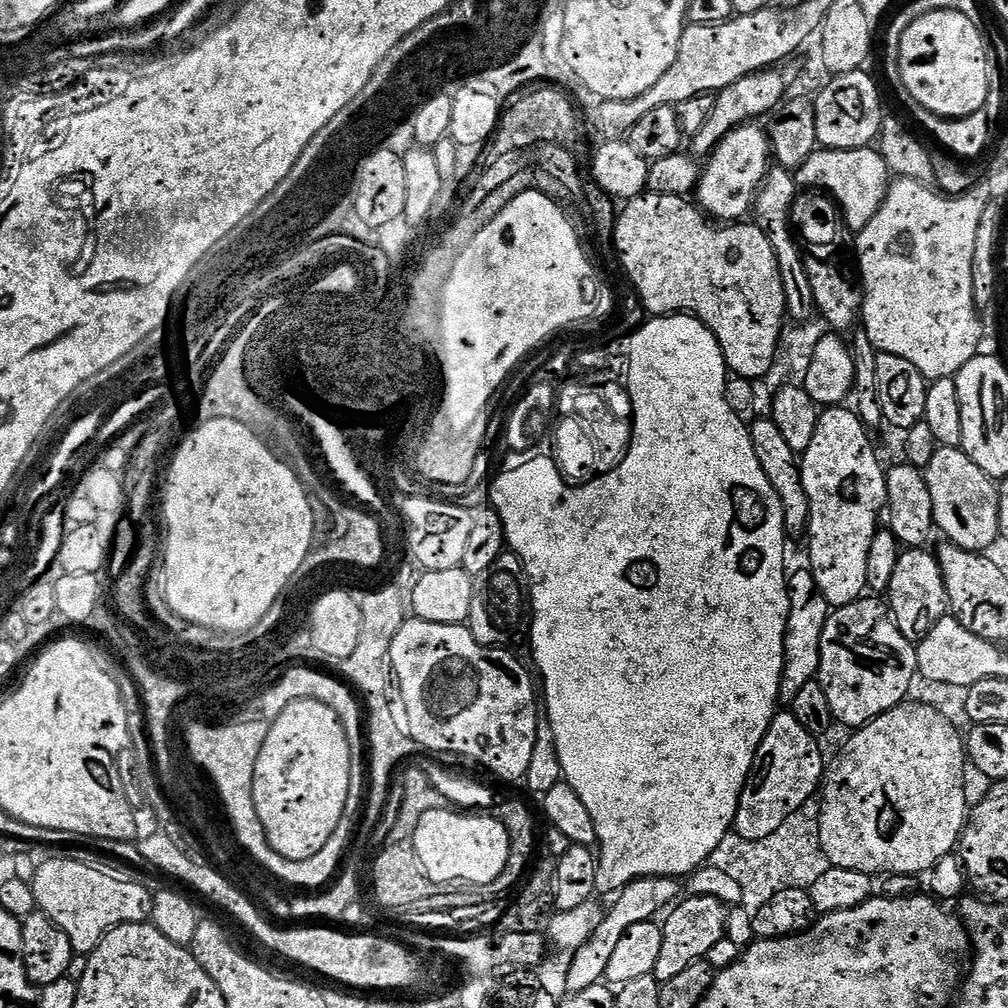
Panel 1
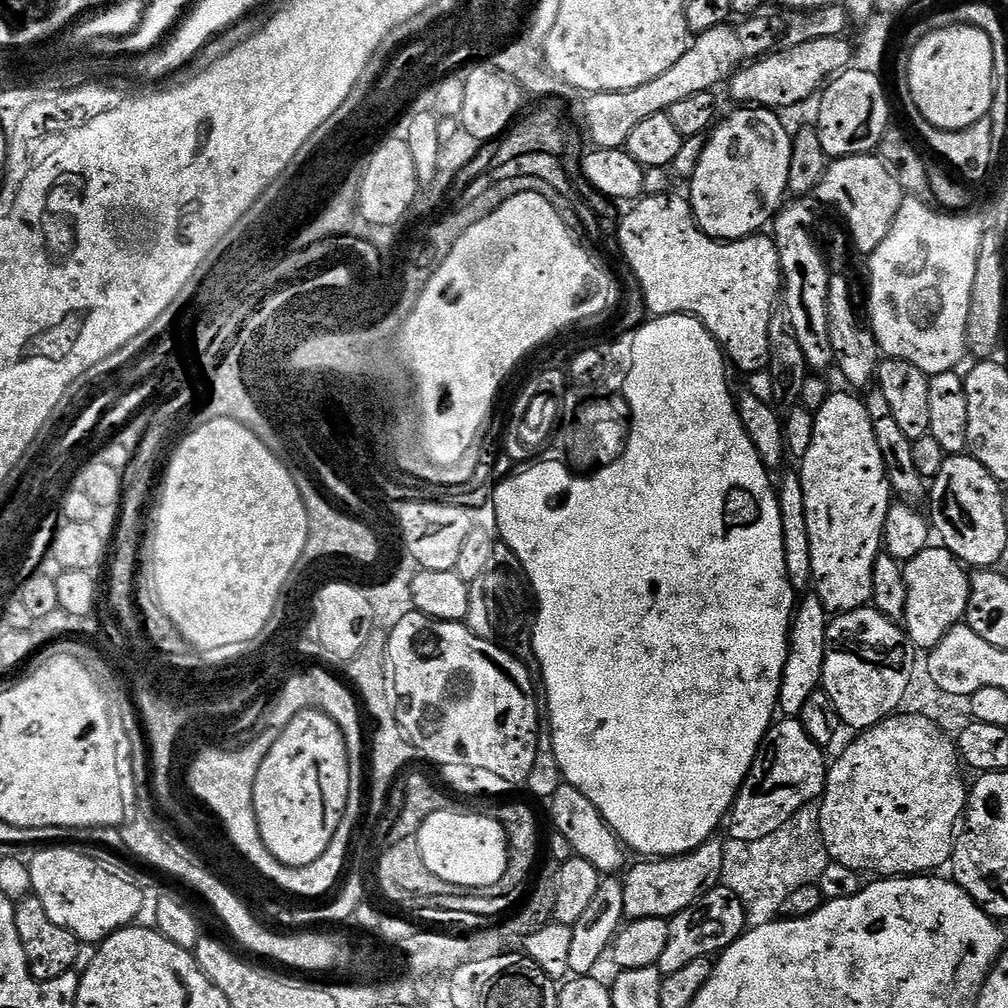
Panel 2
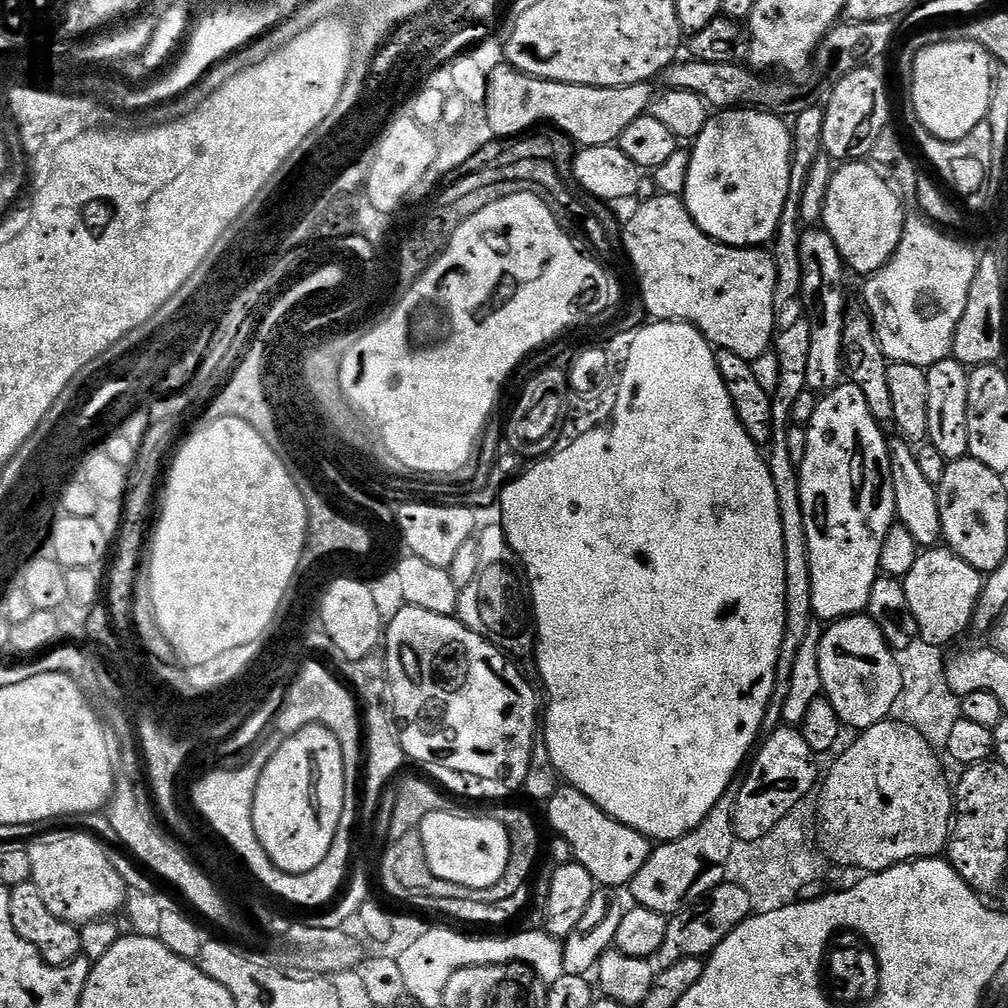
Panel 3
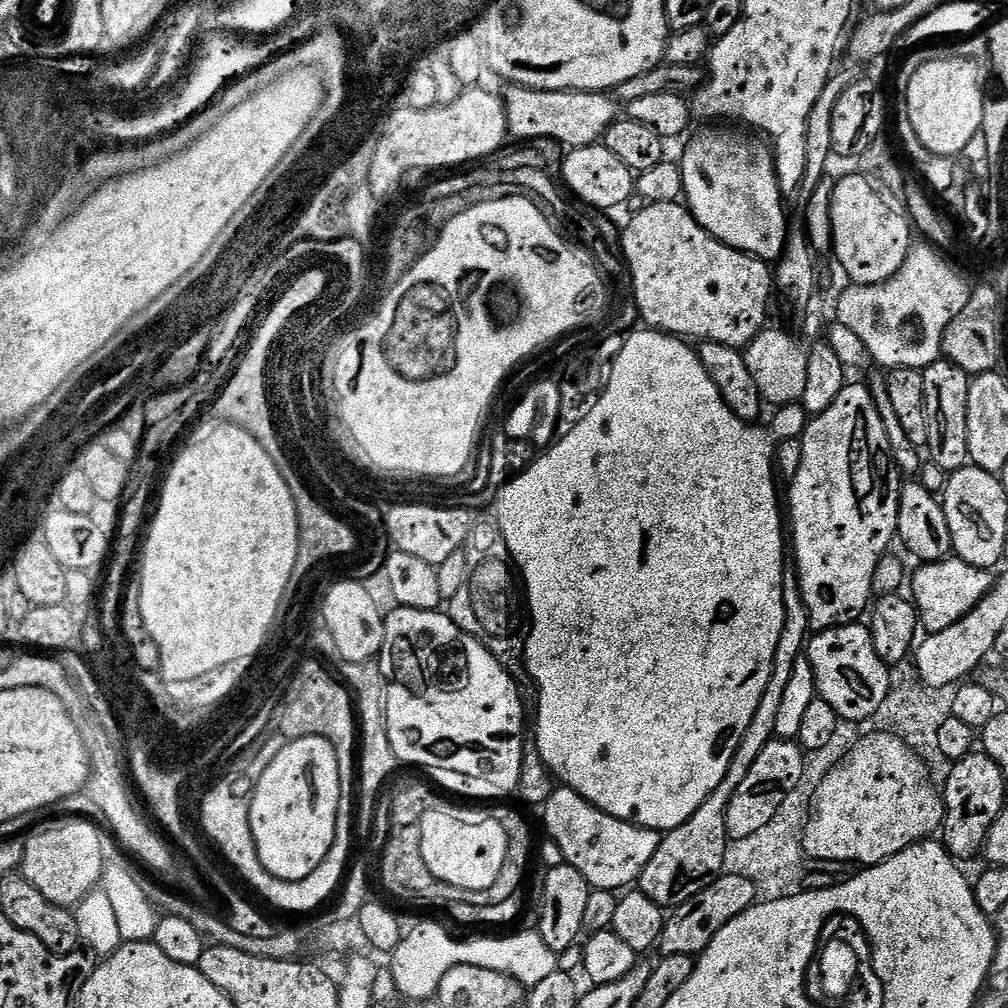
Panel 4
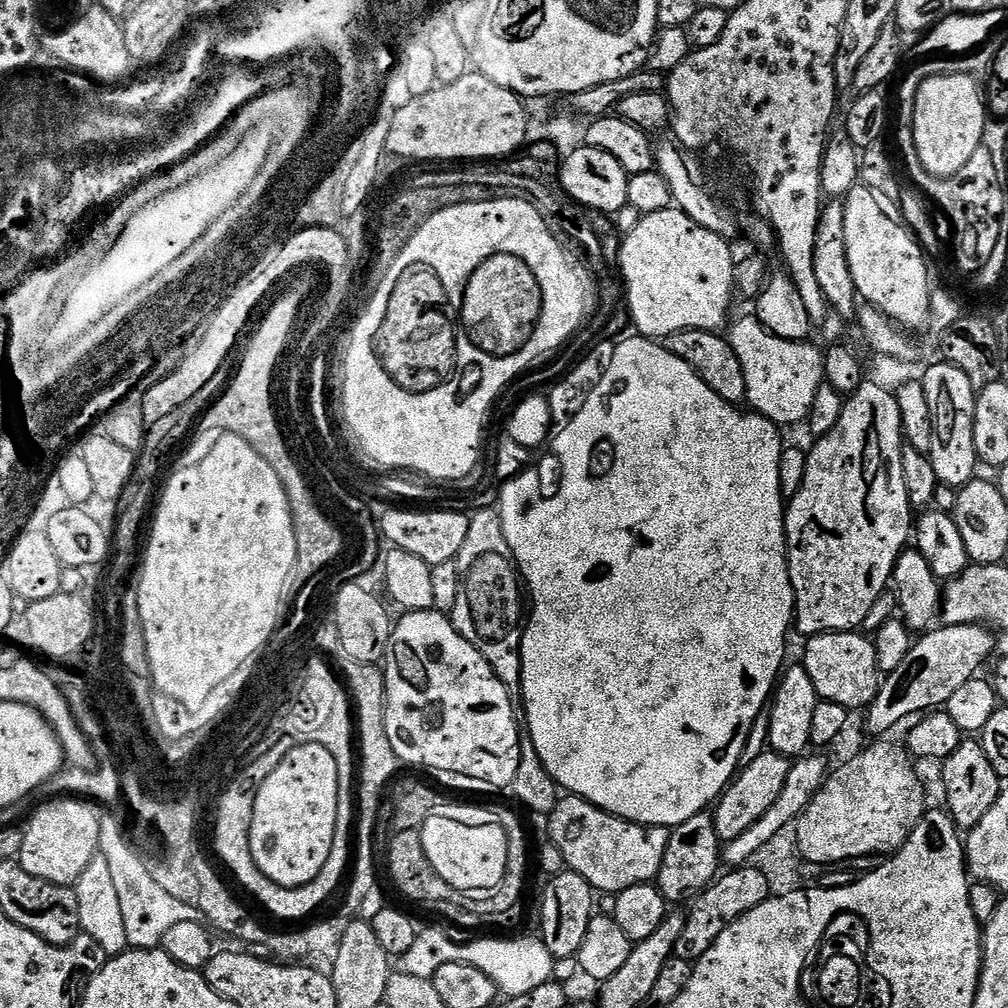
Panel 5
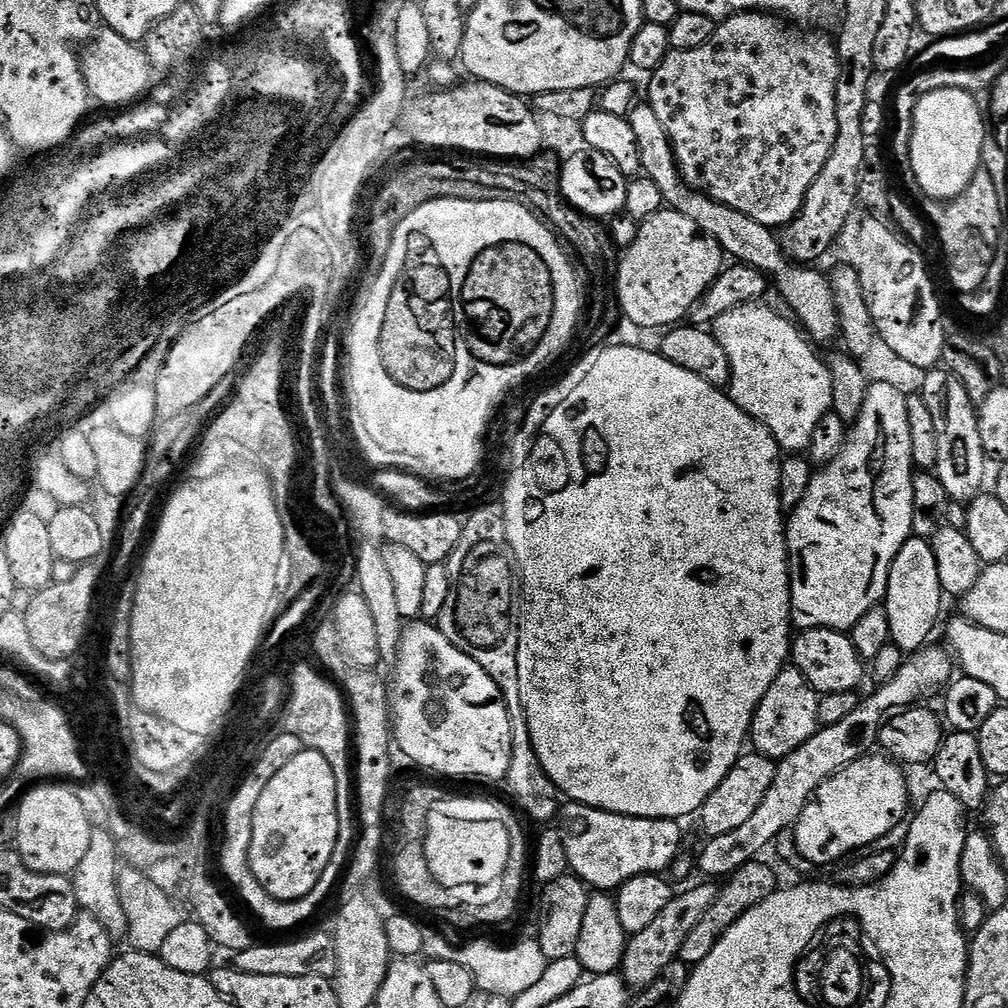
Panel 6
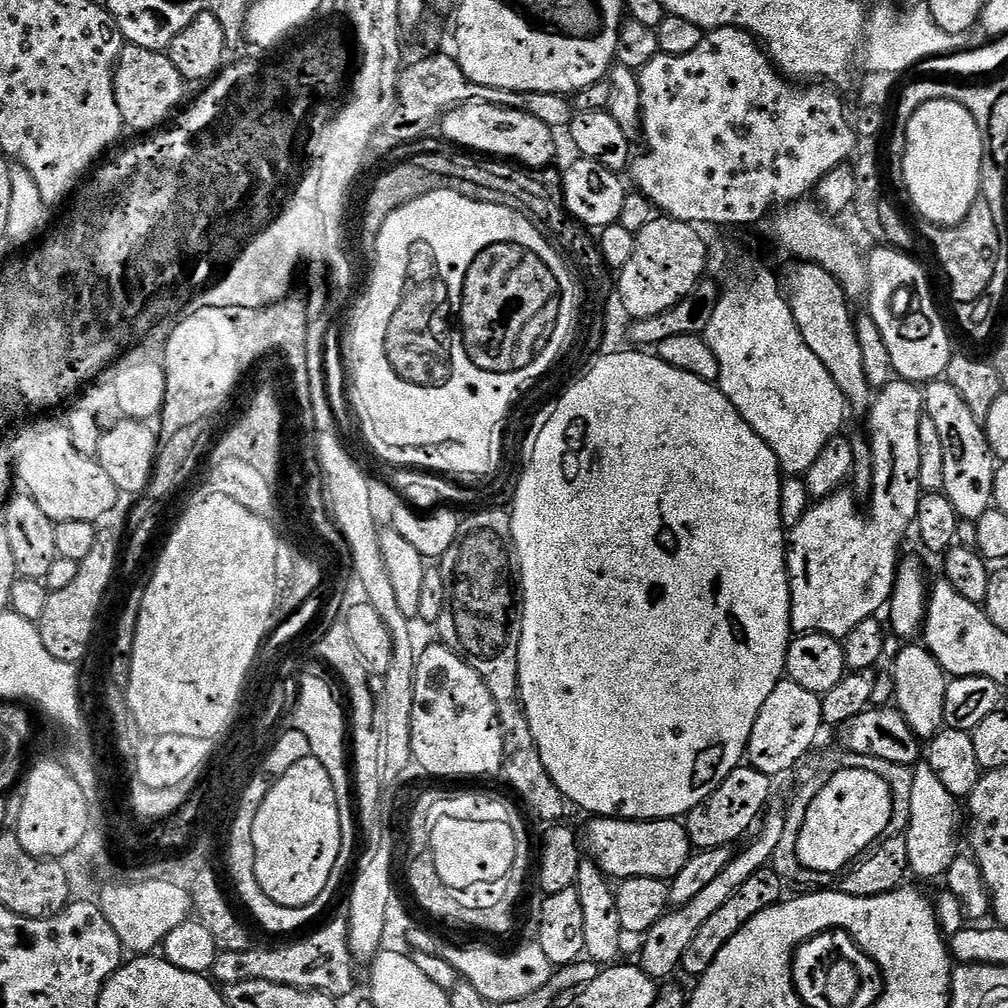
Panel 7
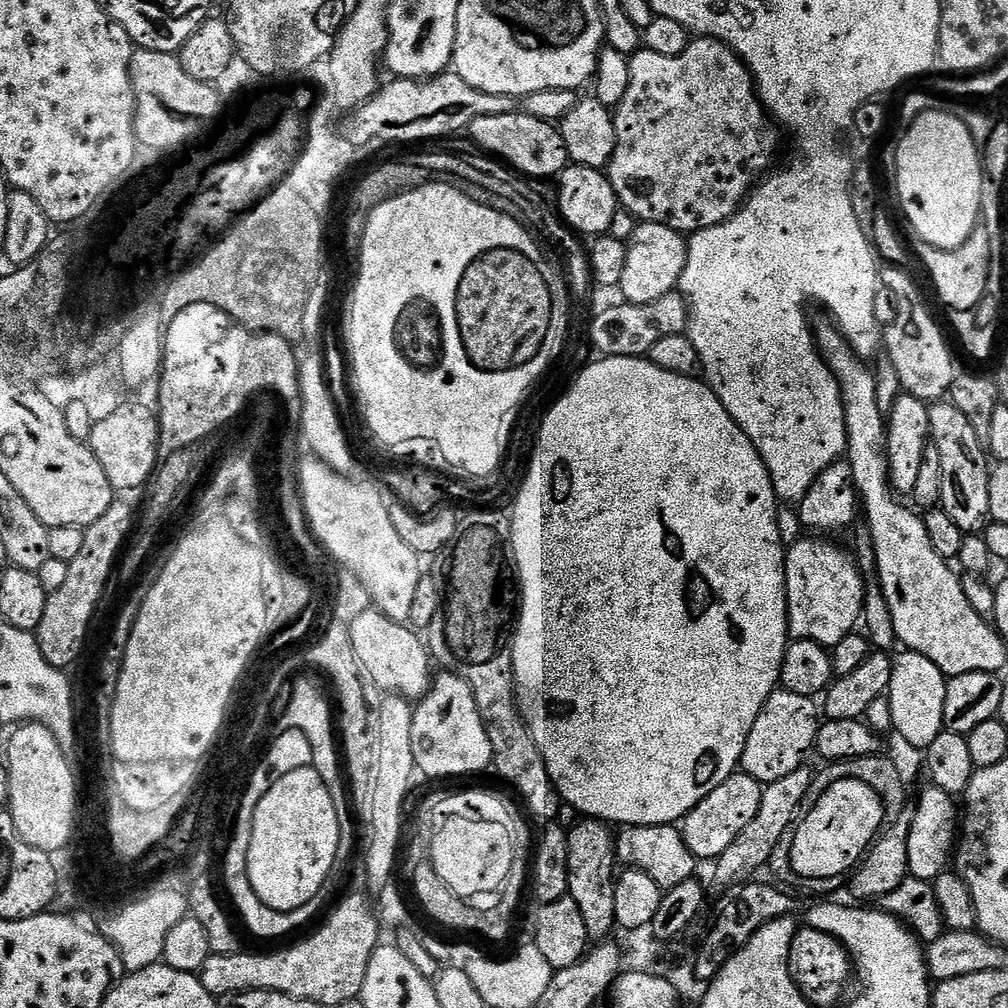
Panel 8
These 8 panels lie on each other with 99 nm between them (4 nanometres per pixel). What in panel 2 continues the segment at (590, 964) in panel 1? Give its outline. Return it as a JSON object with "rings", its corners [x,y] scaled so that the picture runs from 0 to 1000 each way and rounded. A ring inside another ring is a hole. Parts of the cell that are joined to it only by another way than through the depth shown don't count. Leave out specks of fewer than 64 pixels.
{"rings":[[[705,831],[687,845],[681,845],[676,849],[639,851],[631,855],[635,857],[629,858],[627,862],[624,860],[618,866],[619,881],[617,877],[613,885],[615,892],[619,894],[618,908],[624,914],[637,911],[663,913],[672,909],[677,903],[681,903],[681,899],[688,897],[715,872],[719,834],[712,832]]]}

